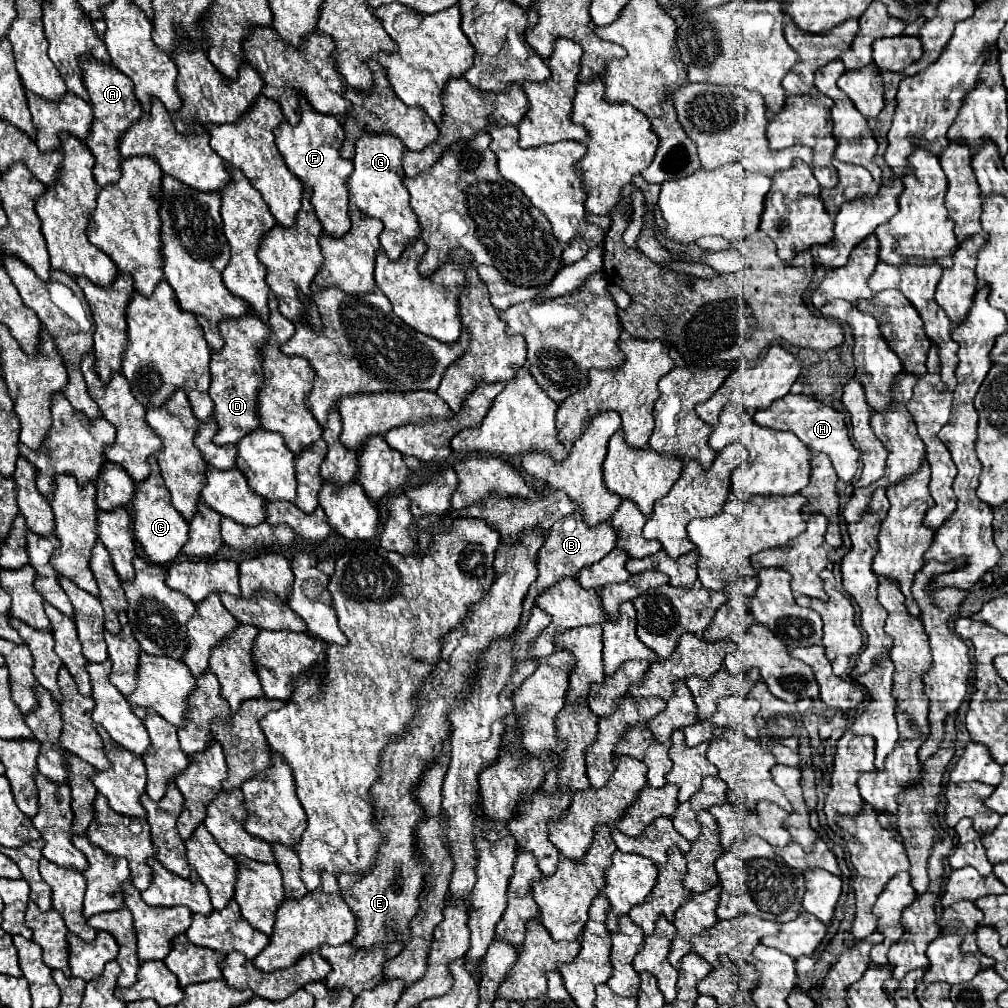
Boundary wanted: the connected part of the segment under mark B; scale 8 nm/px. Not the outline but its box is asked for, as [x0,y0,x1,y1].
[518,512,616,630]

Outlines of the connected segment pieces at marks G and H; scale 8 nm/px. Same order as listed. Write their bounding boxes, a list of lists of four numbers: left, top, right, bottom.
[[348,134,422,260],[754,394,860,482]]

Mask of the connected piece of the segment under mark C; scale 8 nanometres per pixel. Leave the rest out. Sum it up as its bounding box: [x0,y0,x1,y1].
[132,456,188,566]

